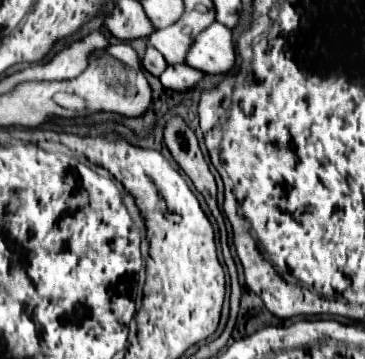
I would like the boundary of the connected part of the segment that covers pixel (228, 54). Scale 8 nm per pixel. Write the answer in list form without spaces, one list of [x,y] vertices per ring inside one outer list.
[[[218,22],[212,24],[206,32],[200,32],[198,38],[194,38],[186,60],[206,74],[228,74],[236,62],[232,30]]]

